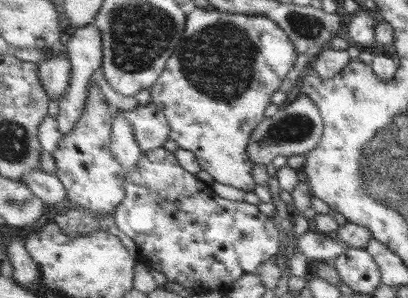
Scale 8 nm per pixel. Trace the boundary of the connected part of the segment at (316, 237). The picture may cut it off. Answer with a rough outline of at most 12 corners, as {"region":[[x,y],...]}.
{"region":[[307,232],[299,247],[311,259],[333,262],[349,250],[337,236]]}

